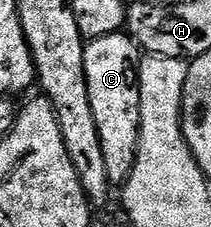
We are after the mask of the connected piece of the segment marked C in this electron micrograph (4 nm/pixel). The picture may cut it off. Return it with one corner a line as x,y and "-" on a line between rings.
124,31
112,32
89,40
83,54
83,70
87,74
87,94
91,98
91,111
95,114
95,126
99,129
99,146
103,146
103,163
107,165
107,178
113,186
124,185
137,161
137,147
141,133
141,99
139,98
137,70
142,59
142,49
138,48
133,37

